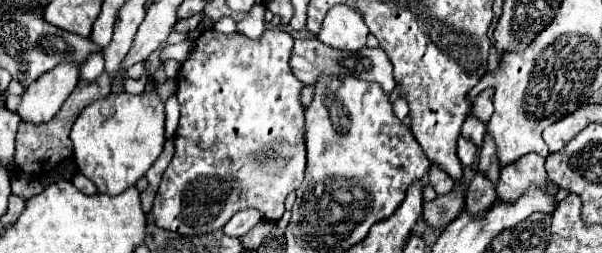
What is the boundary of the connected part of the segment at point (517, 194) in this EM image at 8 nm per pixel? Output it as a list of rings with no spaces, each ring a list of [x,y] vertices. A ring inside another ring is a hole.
[[[527,154],[527,156],[523,156],[523,160],[517,160],[515,164],[501,168],[497,196],[501,200],[513,204],[523,196],[523,192],[527,192],[529,186],[537,186],[549,194],[557,194],[557,190],[559,190],[559,188],[555,188],[555,182],[551,182],[547,178],[543,156]]]

